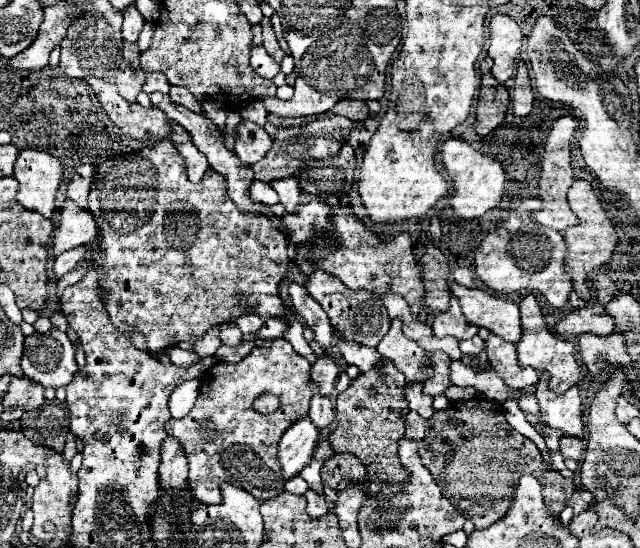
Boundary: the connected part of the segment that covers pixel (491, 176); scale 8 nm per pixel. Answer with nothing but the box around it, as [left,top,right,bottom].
[441,139,507,219]

